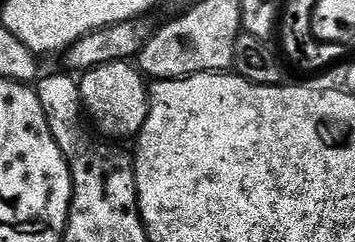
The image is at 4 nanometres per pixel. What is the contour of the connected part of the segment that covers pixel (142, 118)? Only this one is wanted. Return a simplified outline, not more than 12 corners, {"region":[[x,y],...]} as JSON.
{"region":[[120,60],[80,77],[81,103],[102,137],[136,138],[149,88]]}

